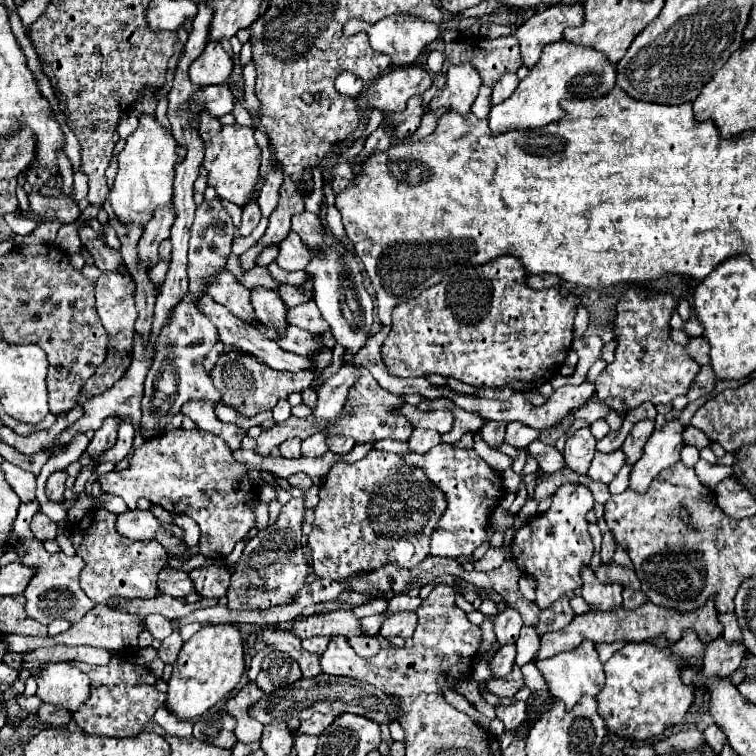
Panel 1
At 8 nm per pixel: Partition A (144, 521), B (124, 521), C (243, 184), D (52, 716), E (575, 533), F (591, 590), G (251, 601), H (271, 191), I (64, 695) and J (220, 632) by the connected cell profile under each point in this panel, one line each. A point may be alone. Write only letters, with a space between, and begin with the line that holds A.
A B
C
D
E
F
G
H
I
J

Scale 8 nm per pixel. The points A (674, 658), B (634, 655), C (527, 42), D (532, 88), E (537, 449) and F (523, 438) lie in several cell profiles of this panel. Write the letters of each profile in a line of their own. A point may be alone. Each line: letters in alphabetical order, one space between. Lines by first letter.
A B
C
D
E
F

